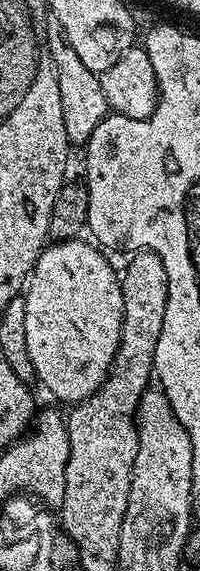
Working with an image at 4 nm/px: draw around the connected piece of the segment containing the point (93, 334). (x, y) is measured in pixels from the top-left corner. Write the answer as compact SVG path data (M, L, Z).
M84 240L56 241L45 247L32 268L23 294L26 303L26 351L30 351L30 363L34 363L35 380L41 381L58 400L67 403L85 401L99 391L101 383L108 378L120 346L124 318L118 269L103 257L105 254L91 240Z

